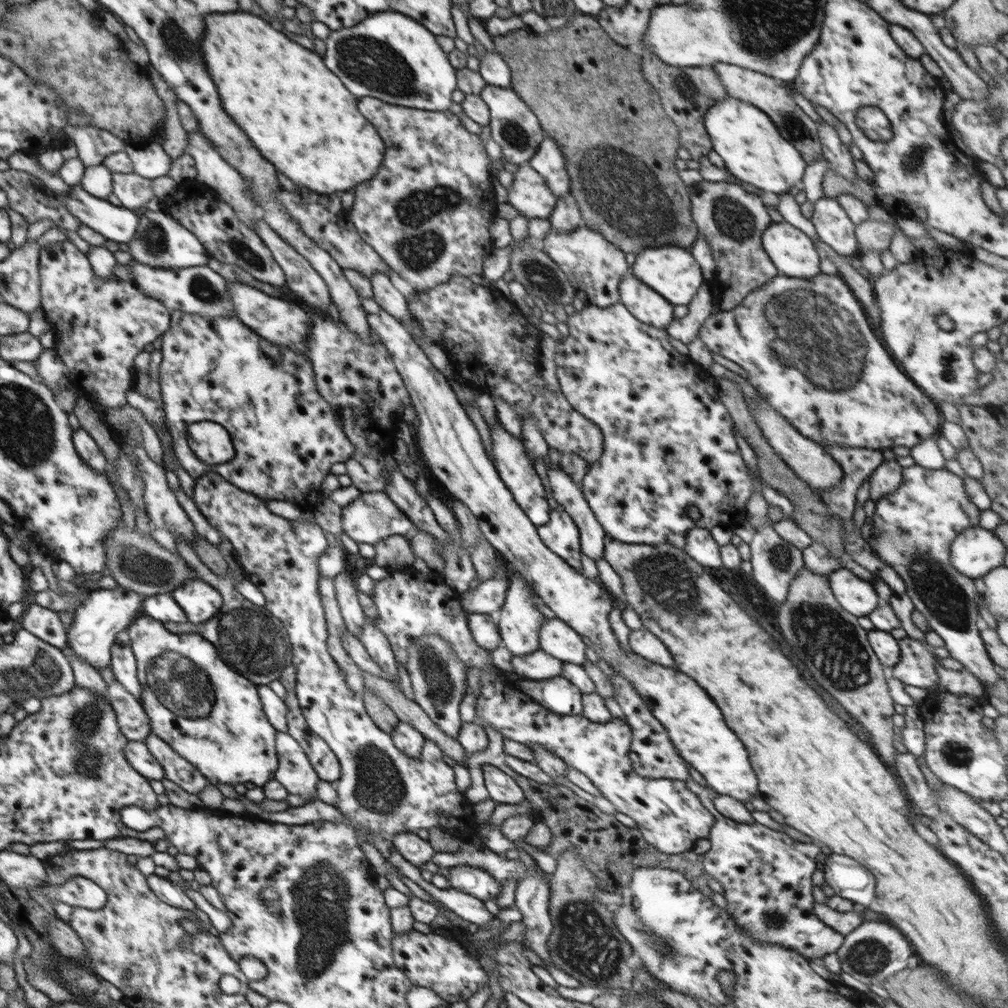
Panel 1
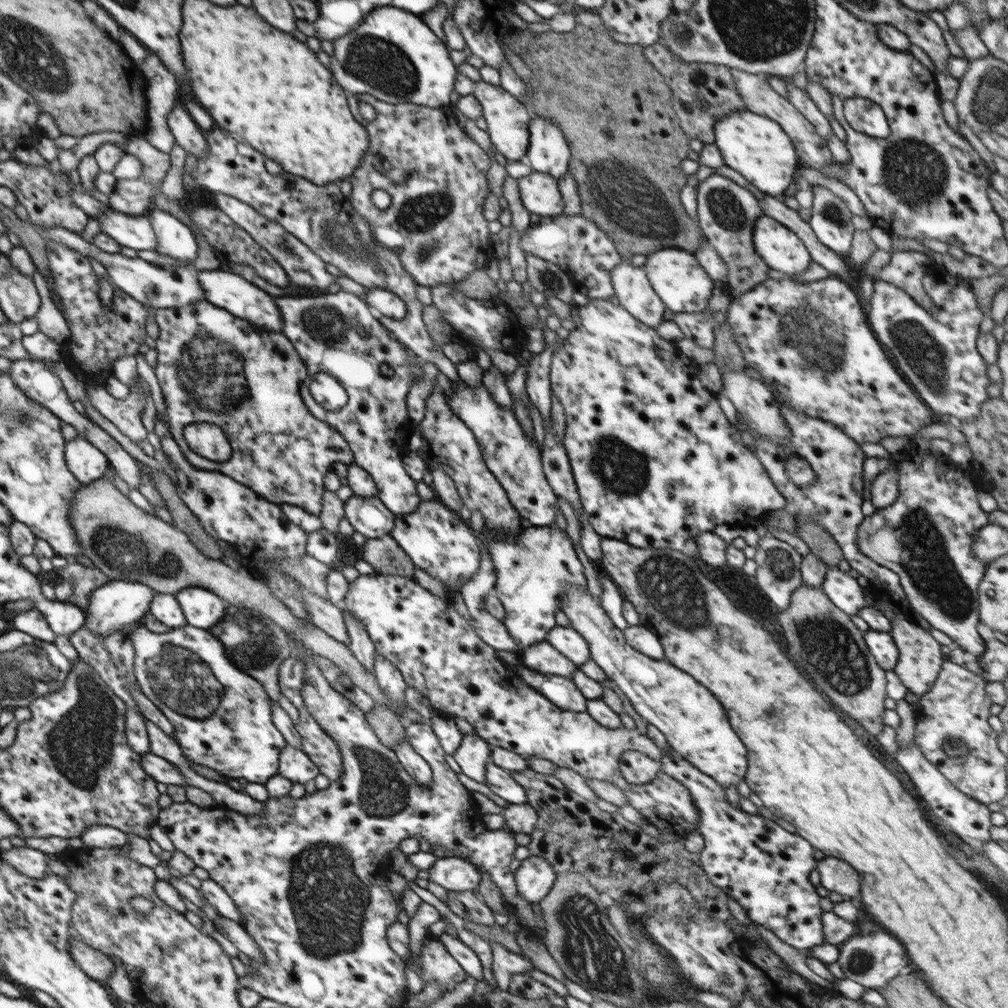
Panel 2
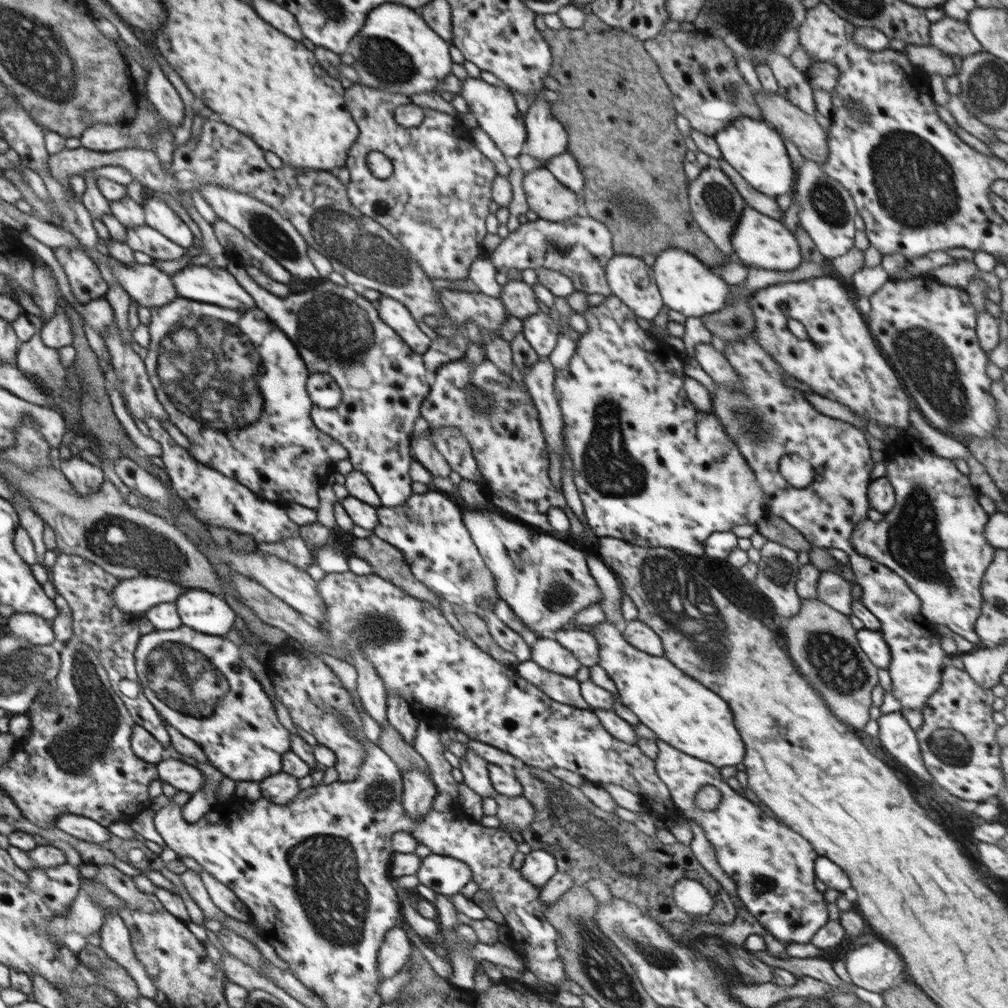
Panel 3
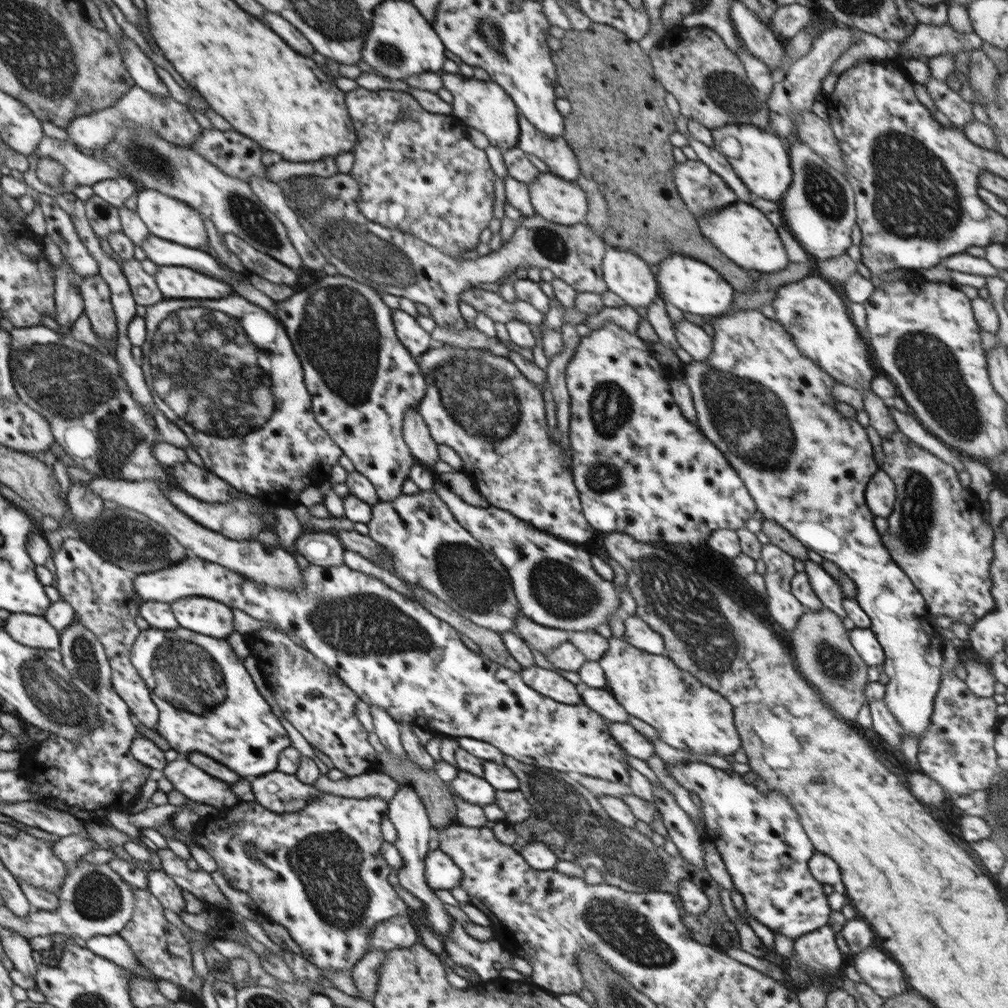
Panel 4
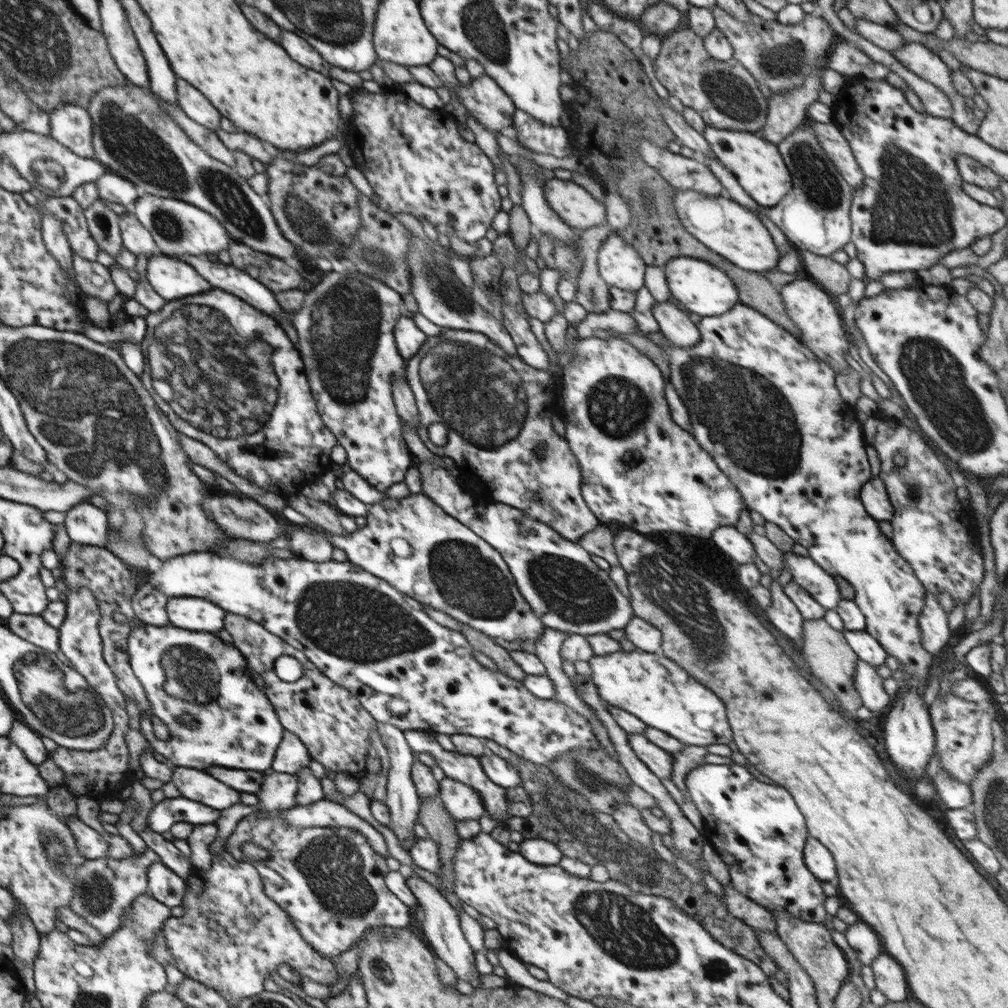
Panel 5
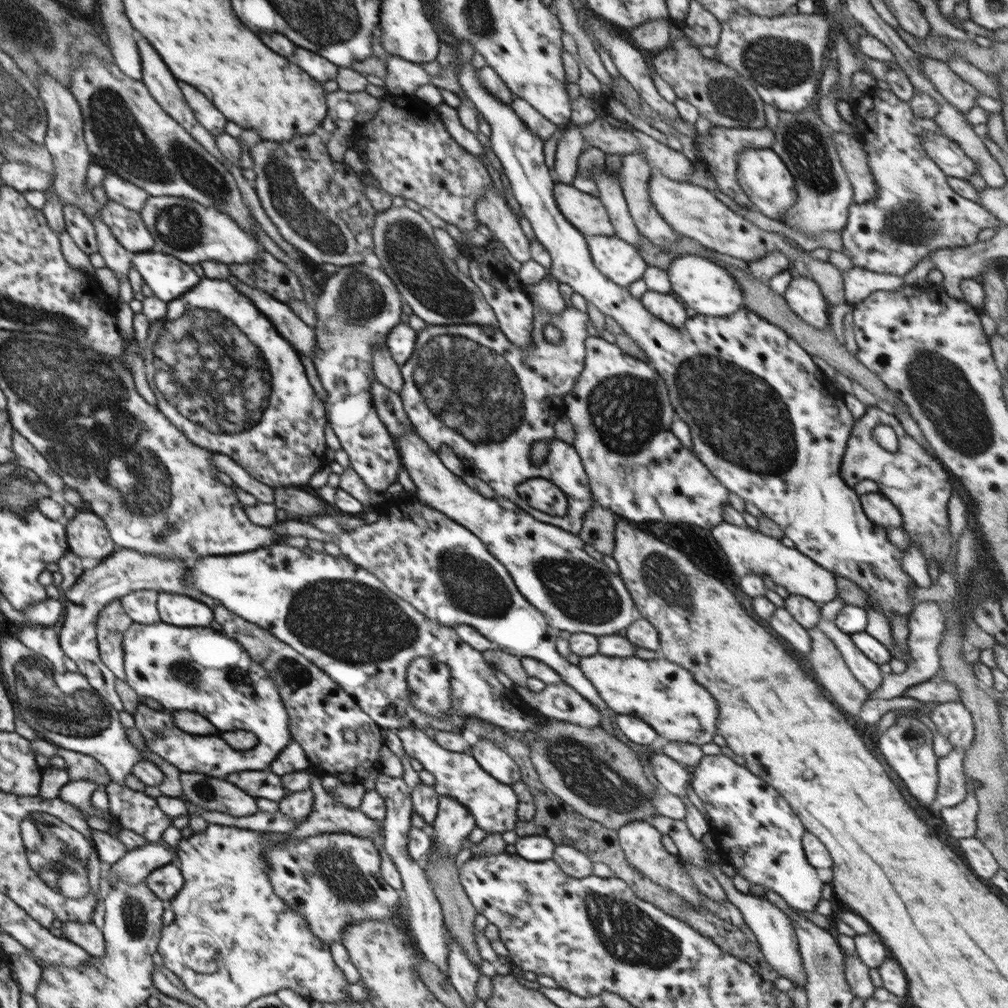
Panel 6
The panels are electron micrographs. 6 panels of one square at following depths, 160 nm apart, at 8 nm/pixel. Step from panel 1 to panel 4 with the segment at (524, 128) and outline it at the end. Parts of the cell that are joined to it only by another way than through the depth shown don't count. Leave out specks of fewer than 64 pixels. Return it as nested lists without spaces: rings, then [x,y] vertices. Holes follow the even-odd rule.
[[[439,72],[442,76],[444,88],[449,90],[454,97],[452,102],[452,114],[467,126],[474,127],[483,132],[489,140],[489,144],[502,151],[514,148],[520,136],[518,127],[518,110],[512,98],[506,91],[493,81],[482,81],[476,78],[466,78],[462,75]]]

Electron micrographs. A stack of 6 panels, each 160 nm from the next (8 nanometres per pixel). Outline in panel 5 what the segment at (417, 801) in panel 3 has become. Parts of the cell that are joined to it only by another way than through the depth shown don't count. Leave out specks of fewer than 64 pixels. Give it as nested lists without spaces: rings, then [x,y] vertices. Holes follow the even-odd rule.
[[[412,871],[405,879],[408,888],[414,893],[417,902],[423,908],[422,932],[428,938],[436,956],[444,960],[455,971],[458,980],[471,983],[475,976],[480,978],[480,974],[475,967],[475,951],[465,939],[457,910],[436,887],[424,881],[415,871]]]

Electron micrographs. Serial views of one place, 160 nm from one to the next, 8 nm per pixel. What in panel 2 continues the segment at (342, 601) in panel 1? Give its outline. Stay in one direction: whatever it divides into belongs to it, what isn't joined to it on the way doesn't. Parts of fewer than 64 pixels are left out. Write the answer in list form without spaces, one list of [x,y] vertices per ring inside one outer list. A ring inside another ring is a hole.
[[[348,609],[342,610],[341,613],[351,640],[349,650],[358,662],[362,664],[362,667],[366,668],[367,673],[373,674],[374,660],[376,660],[375,644],[366,632],[365,624],[362,624]]]

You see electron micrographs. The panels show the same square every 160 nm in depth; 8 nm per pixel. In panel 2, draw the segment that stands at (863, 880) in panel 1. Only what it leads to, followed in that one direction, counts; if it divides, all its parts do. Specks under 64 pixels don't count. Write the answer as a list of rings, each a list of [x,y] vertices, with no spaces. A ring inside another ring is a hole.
[[[824,857],[818,861],[821,885],[838,894],[854,896],[860,892],[860,876],[858,872],[843,860],[836,857]]]

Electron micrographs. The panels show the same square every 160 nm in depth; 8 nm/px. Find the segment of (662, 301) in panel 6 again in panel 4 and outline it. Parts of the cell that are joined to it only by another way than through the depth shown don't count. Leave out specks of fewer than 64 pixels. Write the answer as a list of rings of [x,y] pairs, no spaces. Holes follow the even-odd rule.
[[[687,320],[672,324],[675,336],[680,346],[692,356],[694,360],[702,362],[709,358],[713,351],[713,338],[706,335],[700,326],[691,324]]]

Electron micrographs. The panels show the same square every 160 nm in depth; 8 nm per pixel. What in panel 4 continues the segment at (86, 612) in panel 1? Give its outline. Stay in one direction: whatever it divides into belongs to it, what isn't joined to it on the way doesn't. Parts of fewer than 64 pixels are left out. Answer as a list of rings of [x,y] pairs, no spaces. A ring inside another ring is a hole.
[[[189,554],[186,556],[184,561],[180,561],[158,571],[136,575],[133,577],[133,580],[134,593],[136,593],[136,597],[140,597],[143,602],[156,600],[156,602],[162,603],[170,602],[170,605],[172,605],[174,600],[184,598],[184,596],[206,596],[206,598],[220,600],[222,604],[230,606],[230,608],[239,608],[240,610],[246,612],[246,614],[252,616],[252,618],[256,618],[256,620],[272,622],[277,624],[280,628],[282,628],[282,630],[290,630],[292,634],[296,634],[297,637],[300,637],[304,641],[304,648],[306,648],[312,656],[316,656],[316,658],[318,658],[324,666],[327,666],[330,671],[338,675],[339,678],[348,685],[348,688],[351,688],[357,694],[358,698],[370,705],[380,705],[390,713],[390,716],[396,722],[412,723],[416,728],[421,727],[422,730],[424,730],[424,732],[429,736],[441,735],[443,737],[451,738],[475,738],[476,740],[482,740],[482,742],[492,744],[492,746],[499,748],[505,756],[511,756],[524,764],[558,770],[571,775],[590,775],[594,778],[601,778],[602,780],[629,784],[629,765],[628,760],[626,759],[626,753],[624,753],[625,750],[616,742],[616,740],[614,740],[614,737],[611,736],[607,721],[601,717],[600,714],[594,712],[589,706],[586,706],[583,702],[580,704],[564,704],[554,700],[553,698],[544,696],[537,690],[530,688],[529,685],[522,680],[519,672],[491,662],[485,655],[472,652],[472,650],[469,650],[467,646],[462,643],[460,635],[458,635],[459,632],[455,628],[452,628],[450,624],[440,620],[437,616],[428,612],[428,610],[426,610],[426,608],[422,605],[396,592],[396,590],[393,590],[390,586],[387,586],[376,577],[352,570],[345,565],[330,567],[310,565],[303,570],[302,578],[304,578],[304,587],[302,587],[302,589],[281,591],[276,587],[262,585],[250,579],[246,579],[244,576],[234,573],[232,570],[226,569],[220,564],[196,558]]]

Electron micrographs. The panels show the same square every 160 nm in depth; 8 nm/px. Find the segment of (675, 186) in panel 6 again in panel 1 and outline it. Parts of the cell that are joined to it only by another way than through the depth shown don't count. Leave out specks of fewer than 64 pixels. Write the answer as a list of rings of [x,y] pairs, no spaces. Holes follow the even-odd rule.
[[[786,221],[771,222],[761,239],[778,275],[812,278],[821,273],[822,261],[816,244],[795,226]]]

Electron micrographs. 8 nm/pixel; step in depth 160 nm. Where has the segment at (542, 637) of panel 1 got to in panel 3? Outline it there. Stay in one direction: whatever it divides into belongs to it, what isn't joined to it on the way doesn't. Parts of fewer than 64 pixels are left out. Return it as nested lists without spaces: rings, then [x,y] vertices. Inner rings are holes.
[[[567,627],[554,631],[550,636],[570,651],[581,665],[590,668],[599,662],[600,648],[592,633]]]

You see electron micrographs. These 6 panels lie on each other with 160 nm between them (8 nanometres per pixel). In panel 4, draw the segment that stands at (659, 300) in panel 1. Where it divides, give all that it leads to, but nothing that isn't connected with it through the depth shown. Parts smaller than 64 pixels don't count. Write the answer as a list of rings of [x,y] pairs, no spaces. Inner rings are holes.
[[[608,247],[603,256],[601,269],[607,290],[620,296],[628,306],[632,306],[634,309],[650,306],[652,300],[659,296],[657,279],[650,271],[650,264],[630,251],[622,248]]]

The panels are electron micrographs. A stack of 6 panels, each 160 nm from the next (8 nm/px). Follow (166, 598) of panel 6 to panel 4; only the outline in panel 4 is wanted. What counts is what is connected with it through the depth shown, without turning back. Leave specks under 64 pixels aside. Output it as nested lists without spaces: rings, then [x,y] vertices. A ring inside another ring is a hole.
[[[194,596],[176,600],[171,608],[179,626],[192,632],[226,638],[235,630],[232,628],[232,610],[222,602]]]

